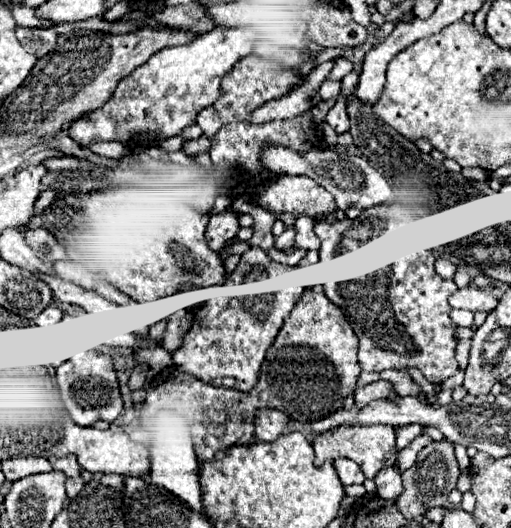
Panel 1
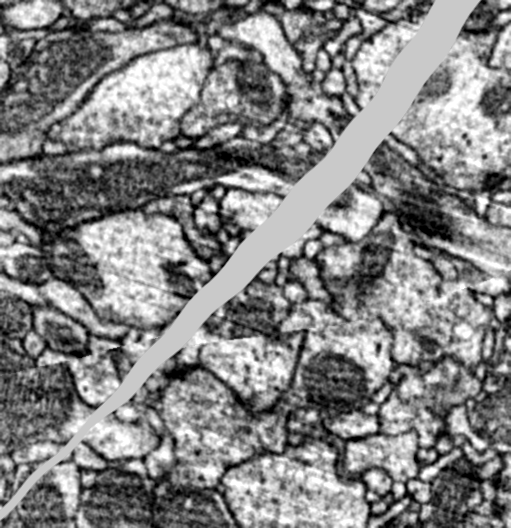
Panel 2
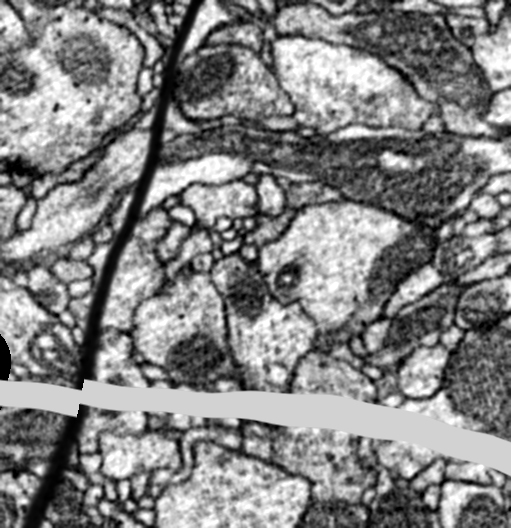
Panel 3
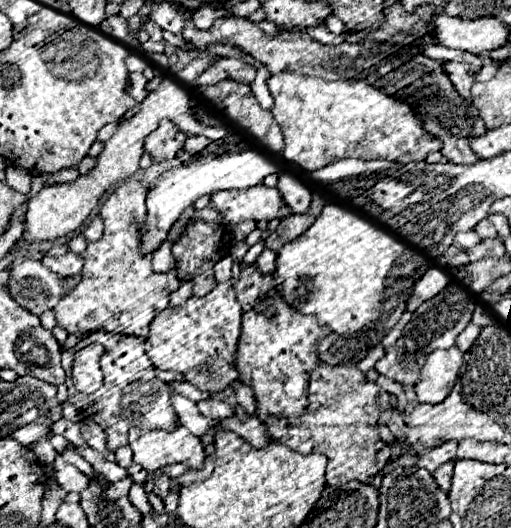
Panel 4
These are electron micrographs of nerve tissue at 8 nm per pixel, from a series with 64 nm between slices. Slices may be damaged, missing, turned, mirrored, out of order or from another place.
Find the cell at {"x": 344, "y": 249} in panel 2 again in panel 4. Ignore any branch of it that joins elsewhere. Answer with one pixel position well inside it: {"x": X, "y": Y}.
{"x": 116, "y": 292}

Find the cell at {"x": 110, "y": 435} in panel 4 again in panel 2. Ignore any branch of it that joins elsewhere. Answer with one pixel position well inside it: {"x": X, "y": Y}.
{"x": 408, "y": 407}

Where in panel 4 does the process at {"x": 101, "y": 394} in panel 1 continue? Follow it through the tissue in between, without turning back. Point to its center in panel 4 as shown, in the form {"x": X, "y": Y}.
{"x": 438, "y": 374}

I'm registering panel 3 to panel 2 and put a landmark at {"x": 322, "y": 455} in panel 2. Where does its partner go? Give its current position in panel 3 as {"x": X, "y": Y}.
{"x": 205, "y": 451}

